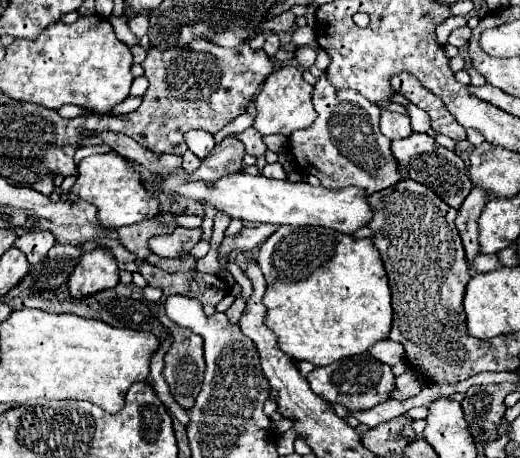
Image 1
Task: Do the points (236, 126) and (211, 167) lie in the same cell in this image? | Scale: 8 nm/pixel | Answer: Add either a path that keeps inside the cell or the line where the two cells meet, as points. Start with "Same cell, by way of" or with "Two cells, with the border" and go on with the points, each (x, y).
Two cells, with the border (215, 145), (220, 145), (222, 143), (222, 140), (225, 140), (225, 138), (228, 138), (228, 136), (237, 135)

